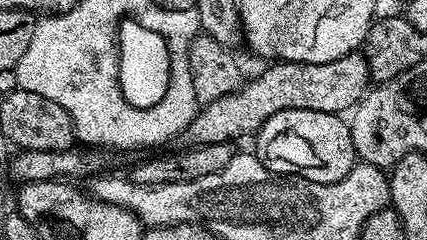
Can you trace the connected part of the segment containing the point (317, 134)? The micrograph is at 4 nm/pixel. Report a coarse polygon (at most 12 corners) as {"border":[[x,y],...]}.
{"border":[[279,111],[255,155],[275,175],[335,183],[359,161],[350,122]]}

